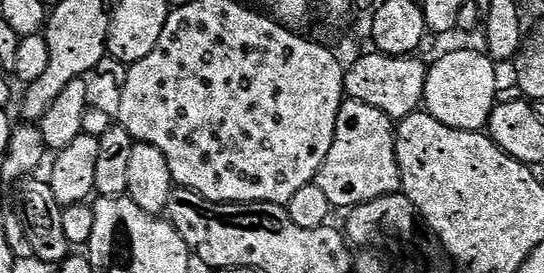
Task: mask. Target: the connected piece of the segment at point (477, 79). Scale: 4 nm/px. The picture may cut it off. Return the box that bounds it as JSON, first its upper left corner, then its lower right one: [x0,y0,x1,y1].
[424,48,499,132]

